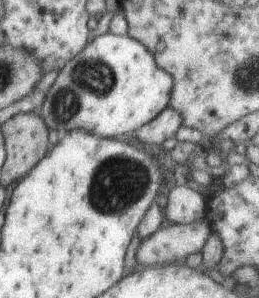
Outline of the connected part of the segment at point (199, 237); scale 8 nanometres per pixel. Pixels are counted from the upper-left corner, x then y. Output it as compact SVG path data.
M204 219L192 224L172 223L160 227L140 243L136 255L139 268L185 262L190 254L201 252L210 235L211 226Z

